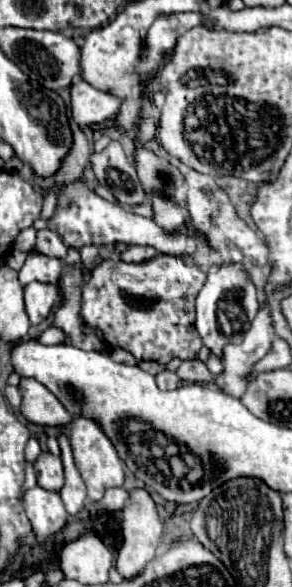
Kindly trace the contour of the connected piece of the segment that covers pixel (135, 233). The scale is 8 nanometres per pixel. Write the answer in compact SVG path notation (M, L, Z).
M73 182L69 186L63 186L53 218L49 222L37 220L33 228L55 230L63 238L65 244L75 246L75 248L81 248L87 244L111 244L117 240L125 244L147 244L147 246L153 246L161 254L171 254L179 258L187 256L187 240L189 240L187 234L177 232L177 230L169 232L161 228L153 218L143 218L143 216L125 212L123 208L97 196L95 190L89 188L85 182Z

